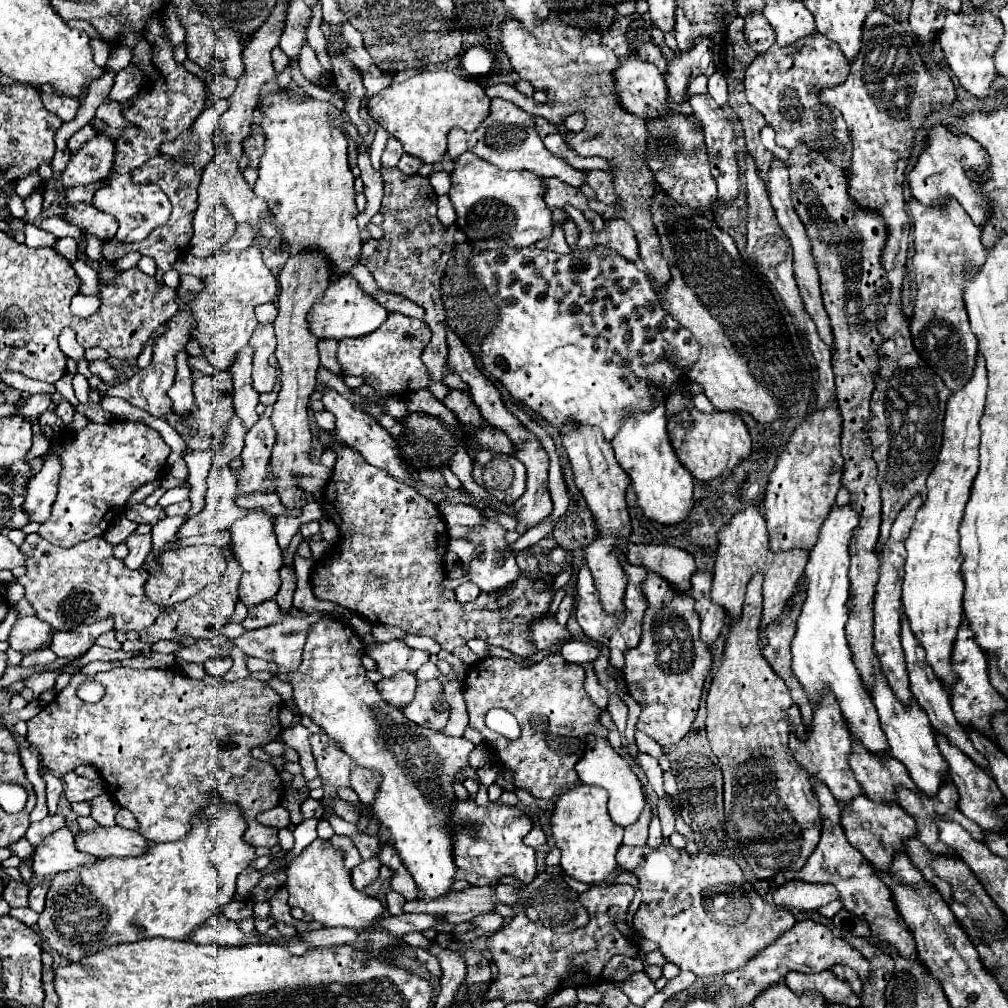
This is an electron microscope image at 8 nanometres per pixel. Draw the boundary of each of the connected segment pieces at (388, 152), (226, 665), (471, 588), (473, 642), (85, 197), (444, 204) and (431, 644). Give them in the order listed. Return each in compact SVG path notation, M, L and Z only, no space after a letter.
M390 137L386 143L386 149L382 153L382 167L396 167L398 159L402 157L402 143L398 143L398 139Z
M210 659L210 661L206 661L206 675L212 675L212 677L224 677L224 673L232 667L232 661L220 661L220 659Z
M462 583L462 585L456 589L456 601L460 601L460 603L470 603L470 601L474 601L474 599L478 597L478 593L480 593L480 589L478 589L476 585L472 585L472 583Z
M474 638L469 640L467 645L480 659L489 656L488 645L484 640Z
M98 181L98 183L90 183L90 185L78 185L78 187L70 187L70 191L66 191L66 201L68 203L88 203L92 205L92 197L94 197L94 191L98 191L98 187L102 187L104 181Z
M448 195L438 197L438 219L446 225L454 225L454 209Z
M406 635L403 641L412 648L428 651L430 654L437 655L441 647L438 643L434 642L430 637L420 635Z

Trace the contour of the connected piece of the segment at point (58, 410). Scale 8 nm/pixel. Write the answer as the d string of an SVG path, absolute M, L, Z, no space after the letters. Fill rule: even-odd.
M62 399L62 401L54 407L54 413L56 413L64 423L70 423L72 417L74 417L74 407L72 407L66 399Z

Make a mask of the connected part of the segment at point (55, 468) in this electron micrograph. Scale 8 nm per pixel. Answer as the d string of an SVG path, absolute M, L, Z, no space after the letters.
M50 455L42 471L28 483L24 511L28 511L30 521L44 523L50 517L52 503L58 493L58 471L60 471L60 461L54 455Z

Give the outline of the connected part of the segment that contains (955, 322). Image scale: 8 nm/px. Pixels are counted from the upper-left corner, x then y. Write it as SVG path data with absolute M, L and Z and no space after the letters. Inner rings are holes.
M916 199L910 201L910 213L914 217L914 269L916 269L916 307L910 321L914 345L920 357L942 377L950 391L958 391L974 371L974 359L978 357L976 337L970 331L968 315L962 299L962 283L966 277L966 263L978 267L982 263L984 247L980 241L982 229L976 227L960 207L958 201L950 201L944 207L924 207Z

